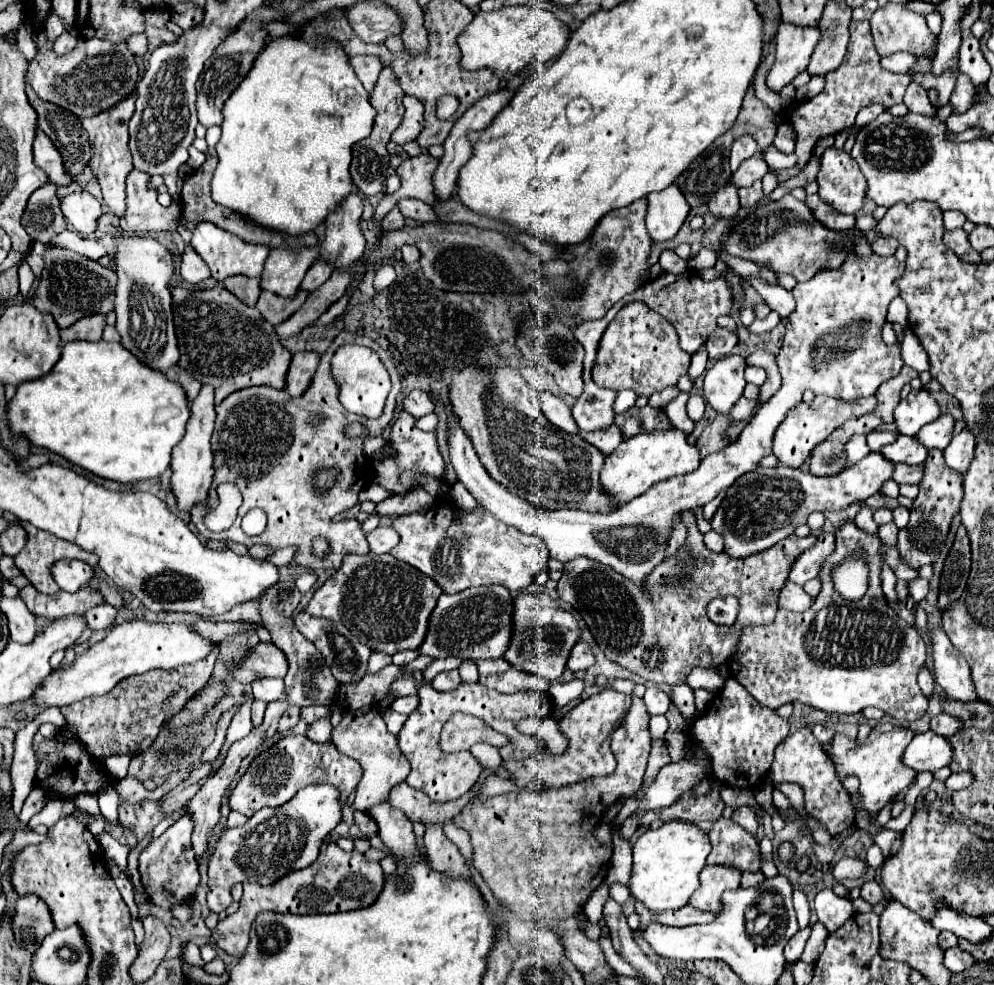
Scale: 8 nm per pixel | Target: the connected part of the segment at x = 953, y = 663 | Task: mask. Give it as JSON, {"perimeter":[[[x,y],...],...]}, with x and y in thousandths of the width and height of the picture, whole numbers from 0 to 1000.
{"perimeter":[[[944,638],[938,640],[938,668],[940,668],[941,692],[958,711],[982,713],[984,705],[976,686],[974,672],[958,656],[954,646]]]}

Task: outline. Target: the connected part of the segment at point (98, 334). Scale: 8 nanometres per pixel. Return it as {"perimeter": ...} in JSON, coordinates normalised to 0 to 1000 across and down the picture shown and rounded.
{"perimeter":[[[93,319],[93,321],[80,323],[78,327],[74,327],[68,333],[60,335],[60,343],[62,343],[62,347],[70,347],[70,345],[93,345],[93,347],[99,347],[103,343],[105,331],[107,331],[105,319]]]}

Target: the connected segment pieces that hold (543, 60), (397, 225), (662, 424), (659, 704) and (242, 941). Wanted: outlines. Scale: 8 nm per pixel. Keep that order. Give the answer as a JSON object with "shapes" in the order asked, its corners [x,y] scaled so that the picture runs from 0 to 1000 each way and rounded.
{"shapes":[[[[513,6],[497,12],[481,12],[471,24],[471,30],[461,39],[461,45],[465,51],[465,69],[493,69],[505,75],[521,75],[535,65],[549,67],[567,51],[571,39],[573,26],[559,18],[553,10]]],[[[396,209],[386,221],[384,221],[384,231],[386,234],[402,234],[406,229],[406,219],[400,209]]],[[[656,412],[634,414],[628,420],[620,420],[618,430],[624,432],[628,445],[634,445],[636,441],[652,439],[652,437],[672,437],[674,435],[670,420],[664,414],[656,414]]],[[[654,696],[648,705],[648,713],[652,719],[652,725],[670,725],[672,717],[674,717],[674,707],[670,703],[666,703],[662,696]]],[[[324,855],[322,869],[308,881],[298,883],[274,899],[245,895],[245,910],[239,926],[227,930],[213,944],[217,958],[233,971],[243,973],[249,962],[249,948],[254,934],[264,926],[292,926],[292,928],[330,928],[348,926],[374,918],[386,899],[386,885],[380,875],[372,875],[360,863],[346,865],[336,855]]]]}

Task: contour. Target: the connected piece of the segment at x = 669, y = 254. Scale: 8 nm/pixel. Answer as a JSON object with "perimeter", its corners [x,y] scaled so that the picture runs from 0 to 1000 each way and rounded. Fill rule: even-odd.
{"perimeter":[[[668,254],[668,256],[664,258],[662,268],[666,270],[666,274],[676,274],[676,276],[680,276],[680,278],[692,275],[691,264],[684,262],[678,254]]]}

